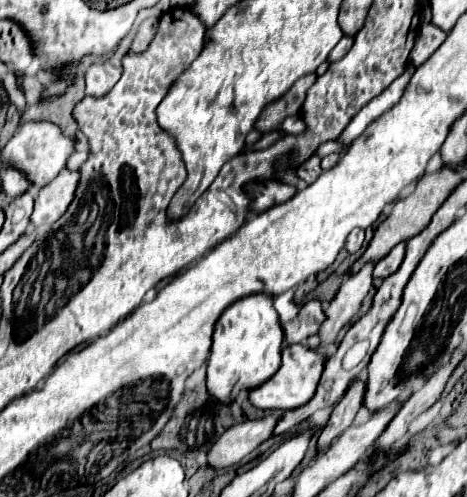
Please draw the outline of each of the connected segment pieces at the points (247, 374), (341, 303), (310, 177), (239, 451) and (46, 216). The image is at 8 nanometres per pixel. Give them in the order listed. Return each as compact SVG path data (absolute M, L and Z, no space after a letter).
M246 296L226 308L216 322L212 354L208 358L206 388L210 396L222 404L232 404L240 392L250 392L270 380L280 368L282 340L284 332L270 296Z
M374 262L364 264L356 274L352 274L340 286L338 294L328 304L328 308L324 310L328 320L320 328L322 346L318 348L318 354L328 354L328 346L334 344L336 334L340 332L340 328L346 322L350 322L350 318L360 310L360 304L362 304L364 296L368 294L370 286L372 286L372 270L374 270Z
M312 156L310 160L306 160L306 162L296 170L296 176L298 176L304 184L314 182L320 174L322 174L322 168L320 168L320 158L318 158L318 156Z
M274 412L268 418L260 420L246 420L238 426L226 430L208 450L208 466L214 470L230 468L238 464L244 456L256 450L264 440L272 436L274 422L282 412Z
M62 170L50 184L46 184L36 198L32 224L34 226L52 226L70 206L78 188L80 172Z

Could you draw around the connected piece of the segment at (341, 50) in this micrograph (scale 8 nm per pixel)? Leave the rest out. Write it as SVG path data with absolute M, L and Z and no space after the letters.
M344 36L338 44L336 44L336 48L330 52L330 56L328 56L328 62L336 62L336 60L340 60L342 56L346 56L346 52L352 48L352 38L350 36Z

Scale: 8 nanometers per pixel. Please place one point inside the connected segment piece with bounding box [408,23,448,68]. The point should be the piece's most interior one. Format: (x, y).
(429, 37)

